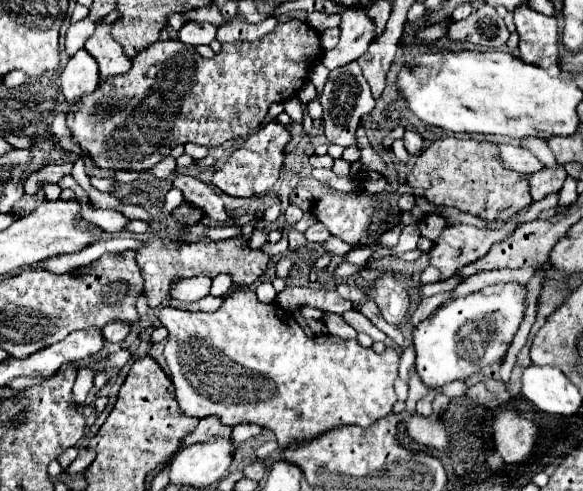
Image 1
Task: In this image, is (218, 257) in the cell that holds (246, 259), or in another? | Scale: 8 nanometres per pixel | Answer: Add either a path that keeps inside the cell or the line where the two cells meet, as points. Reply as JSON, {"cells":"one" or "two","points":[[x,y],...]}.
{"cells":"one","points":[[232,254]]}

